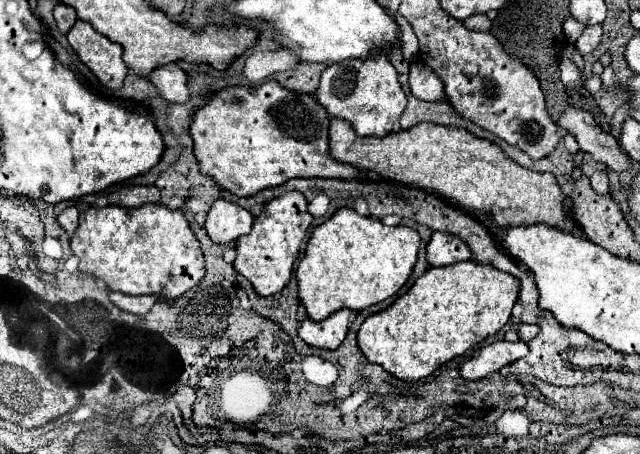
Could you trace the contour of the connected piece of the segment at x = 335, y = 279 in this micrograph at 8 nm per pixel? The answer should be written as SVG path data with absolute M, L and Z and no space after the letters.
M338 209L326 223L318 225L308 241L306 253L298 263L298 301L304 305L308 319L322 321L338 309L362 311L376 305L400 291L412 273L420 247L420 237L410 227L386 227L382 221L372 217L360 217L354 209Z

